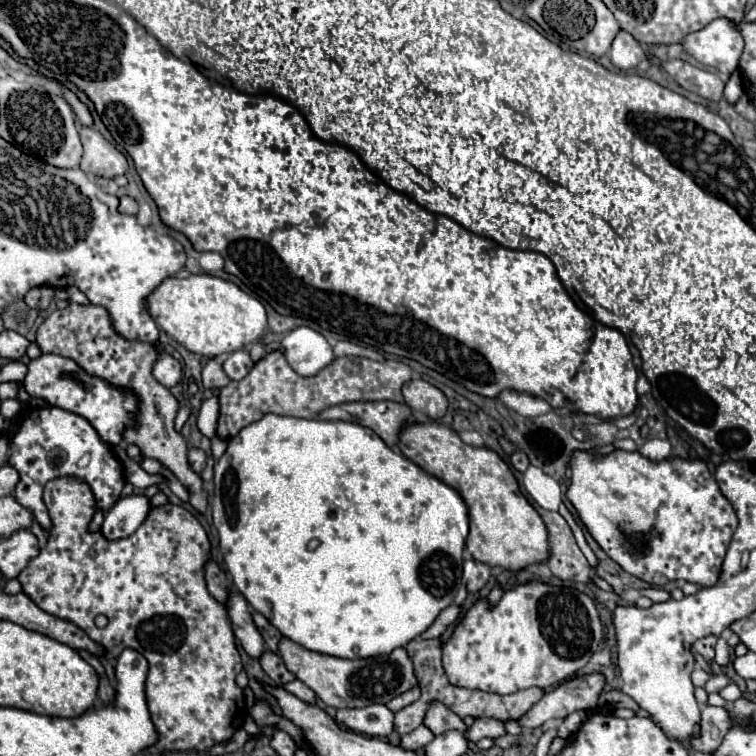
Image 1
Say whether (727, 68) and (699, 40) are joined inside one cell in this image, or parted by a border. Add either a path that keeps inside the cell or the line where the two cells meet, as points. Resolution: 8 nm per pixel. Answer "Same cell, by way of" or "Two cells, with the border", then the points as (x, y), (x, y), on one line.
Same cell, by way of (720, 48)

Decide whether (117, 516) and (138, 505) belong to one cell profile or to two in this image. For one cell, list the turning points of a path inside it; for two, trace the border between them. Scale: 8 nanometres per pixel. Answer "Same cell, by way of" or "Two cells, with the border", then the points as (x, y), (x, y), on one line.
Same cell, by way of (127, 508)

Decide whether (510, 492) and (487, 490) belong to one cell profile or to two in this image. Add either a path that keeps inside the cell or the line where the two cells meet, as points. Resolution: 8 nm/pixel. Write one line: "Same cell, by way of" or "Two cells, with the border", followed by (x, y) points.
Same cell, by way of (490, 480)

